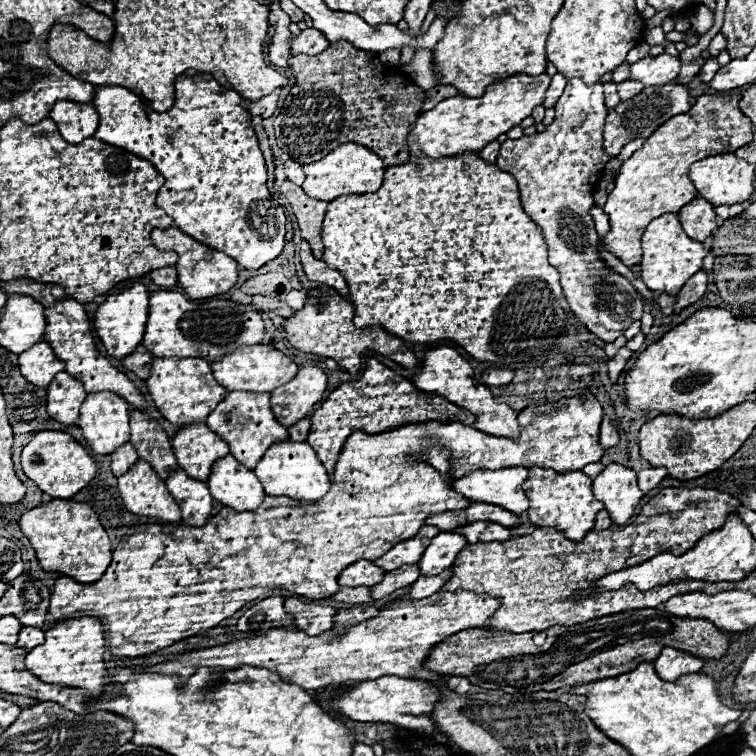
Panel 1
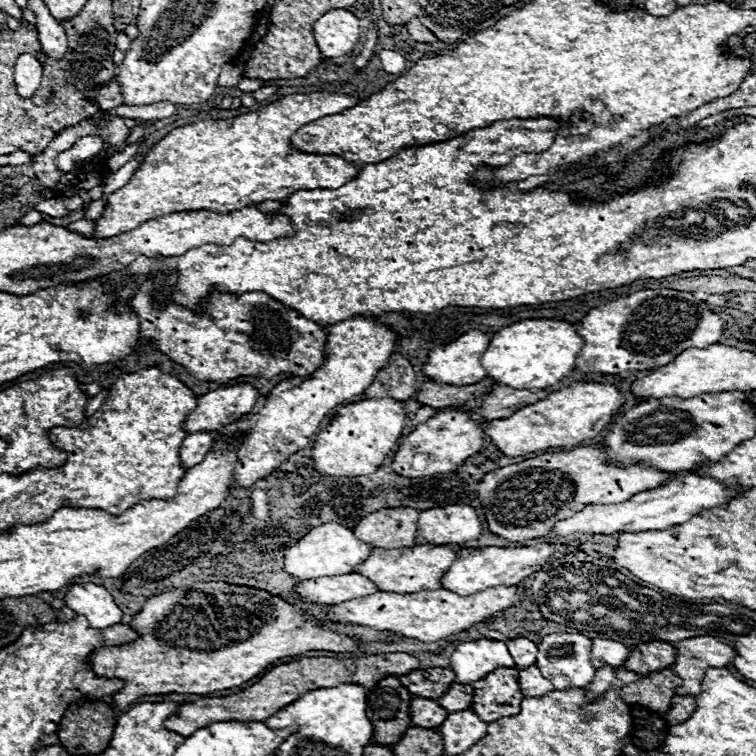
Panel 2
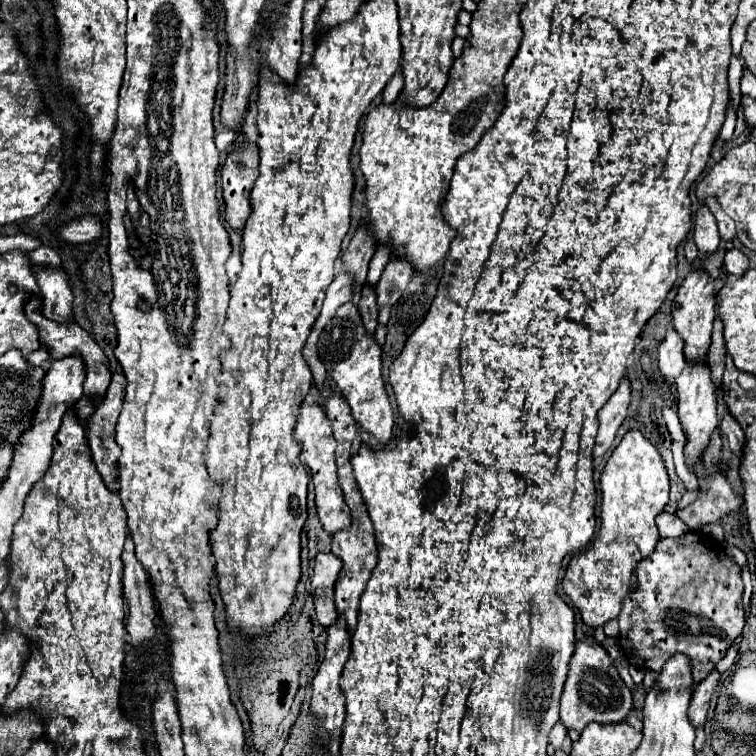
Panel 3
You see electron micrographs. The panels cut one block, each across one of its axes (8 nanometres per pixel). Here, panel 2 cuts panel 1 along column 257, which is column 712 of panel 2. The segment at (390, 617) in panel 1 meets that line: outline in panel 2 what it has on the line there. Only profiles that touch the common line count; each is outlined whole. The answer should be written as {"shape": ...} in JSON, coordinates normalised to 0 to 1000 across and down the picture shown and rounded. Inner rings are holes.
{"shape":[[[942,841],[907,844],[894,849],[892,857],[894,876],[886,881],[886,886],[905,899],[905,905],[894,910],[894,918],[899,921],[923,921],[934,884],[963,881],[974,868],[963,852],[950,849]]]}

